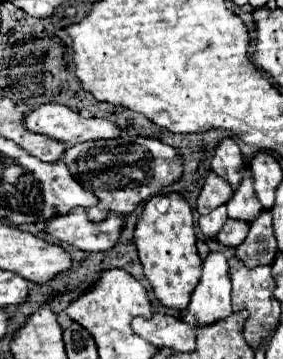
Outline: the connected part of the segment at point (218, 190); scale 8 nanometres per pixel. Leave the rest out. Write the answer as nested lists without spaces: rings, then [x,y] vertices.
[[[209,172],[205,178],[205,184],[201,188],[199,200],[197,200],[199,214],[207,214],[207,212],[211,212],[211,208],[225,204],[227,196],[231,196],[231,192],[233,192],[233,188],[225,178],[217,176],[215,172]]]

